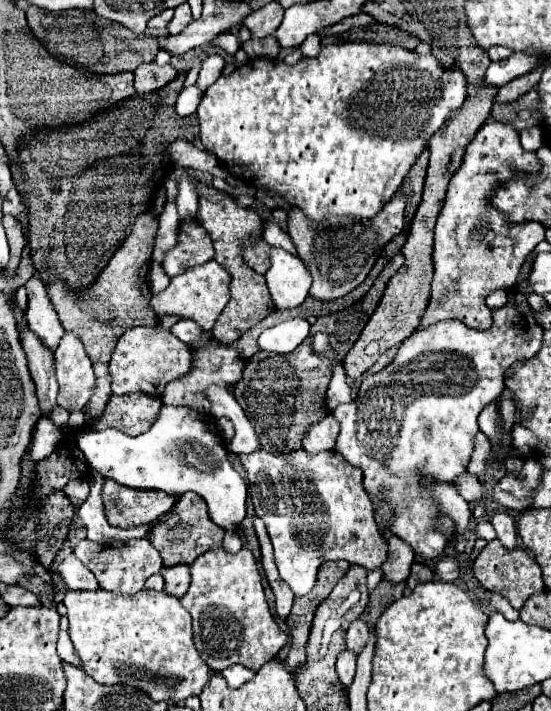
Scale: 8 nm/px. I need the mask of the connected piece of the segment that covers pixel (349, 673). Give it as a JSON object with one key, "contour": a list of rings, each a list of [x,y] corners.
{"contour":[[[345,649],[339,657],[337,657],[337,675],[339,681],[343,683],[343,687],[351,685],[351,679],[355,675],[355,653]]]}

